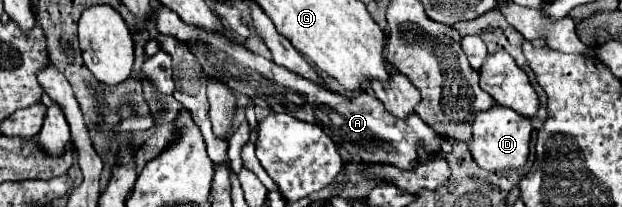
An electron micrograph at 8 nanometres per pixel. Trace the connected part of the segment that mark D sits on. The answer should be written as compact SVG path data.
M492 106L486 112L478 112L472 122L472 142L468 146L472 158L476 164L484 170L504 170L504 168L522 168L528 160L530 152L530 134L532 124L528 118L520 116L518 112L512 112L512 108L504 106Z

